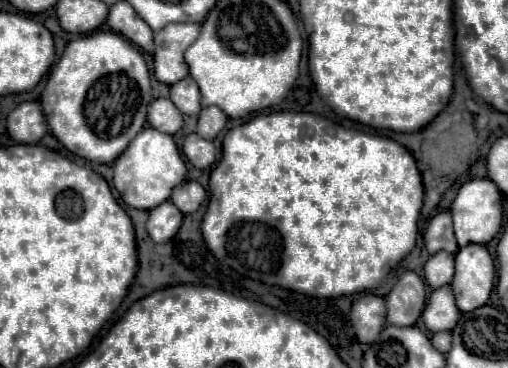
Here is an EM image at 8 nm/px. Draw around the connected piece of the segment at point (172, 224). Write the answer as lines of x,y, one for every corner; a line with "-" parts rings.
165,201
149,211
147,231
155,243
167,243
171,237
177,235
181,221
183,213
171,201

